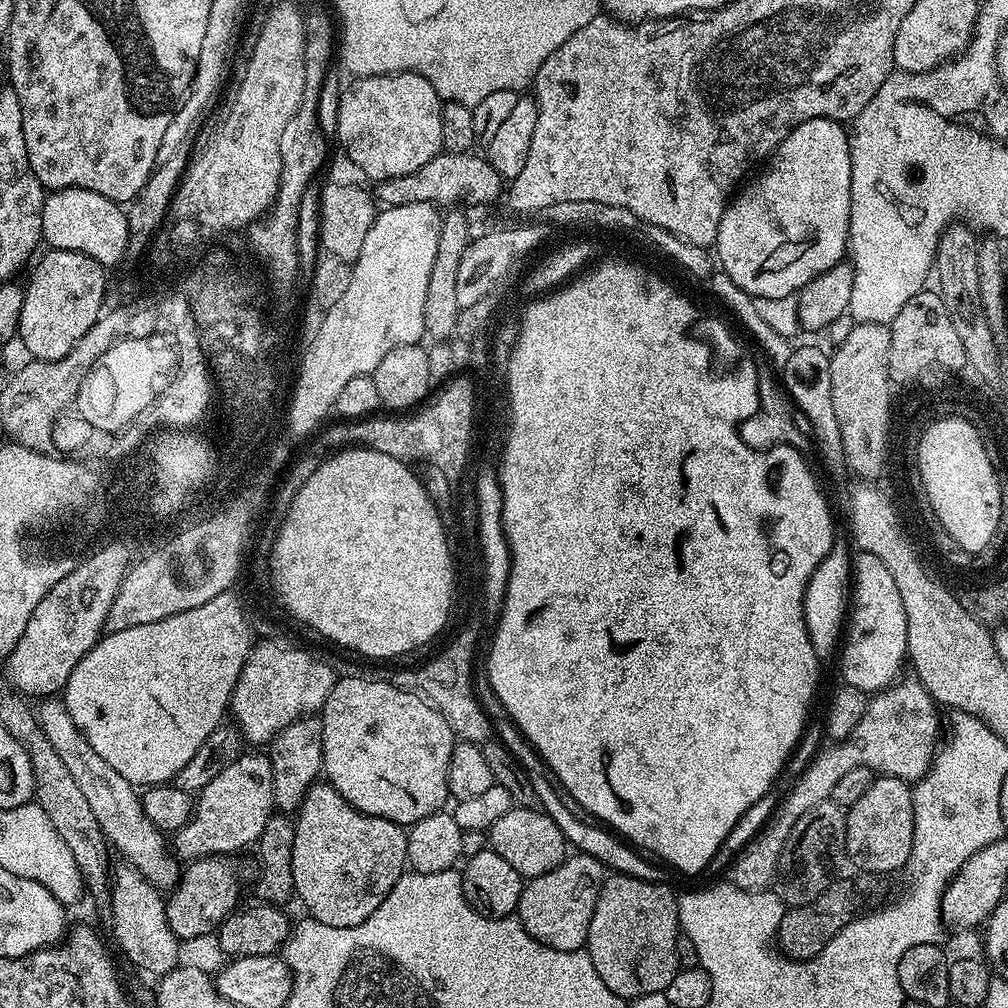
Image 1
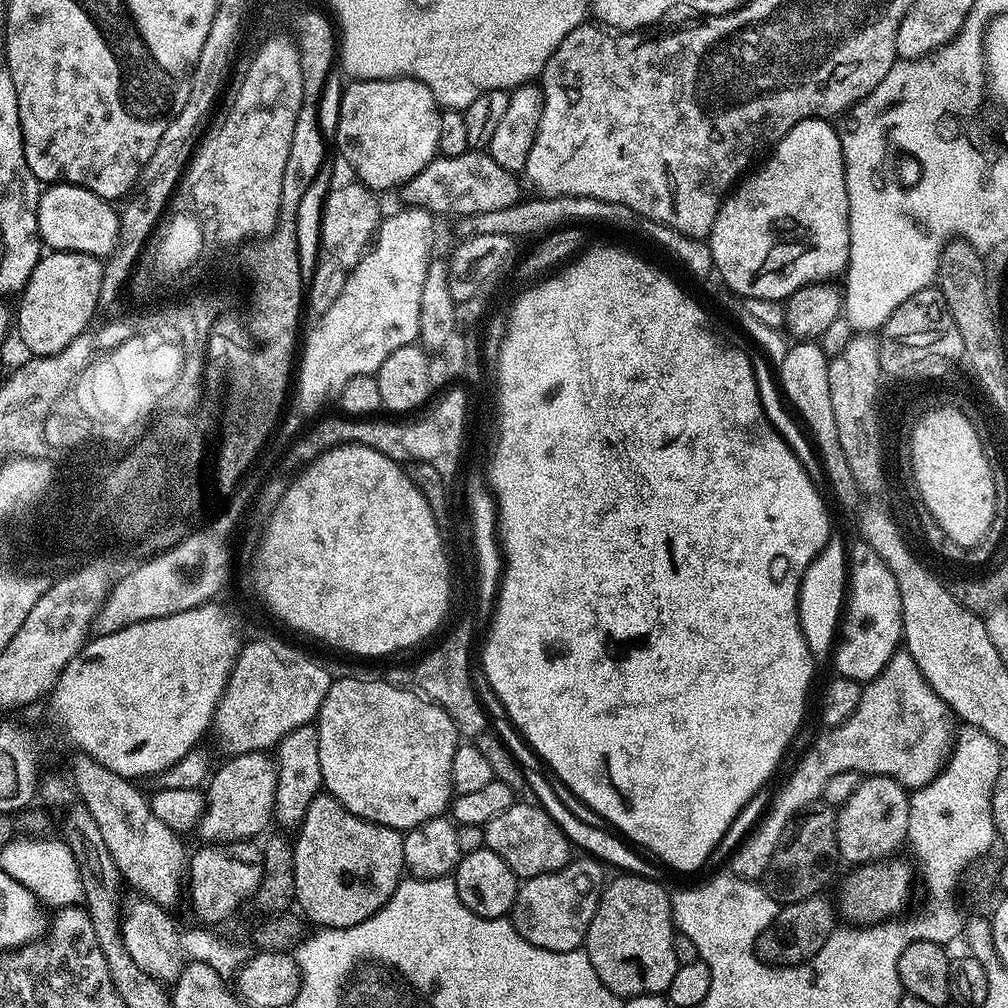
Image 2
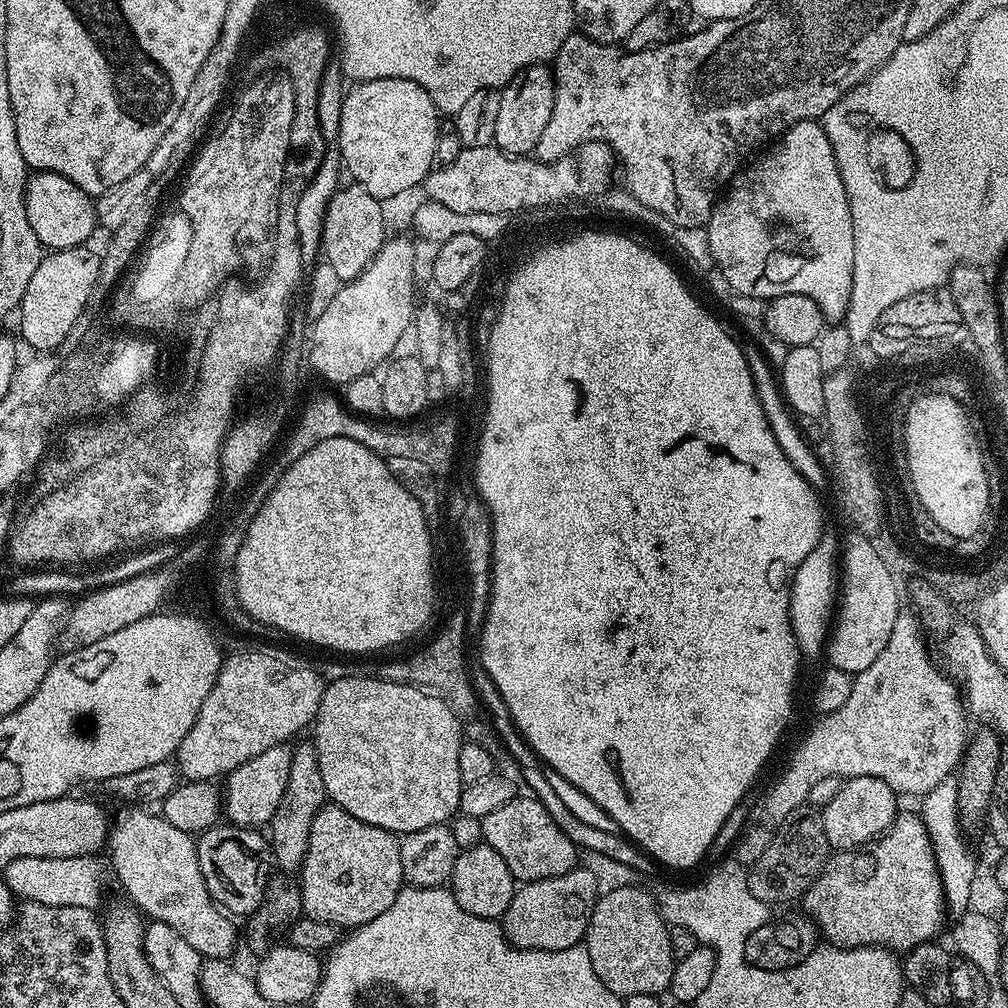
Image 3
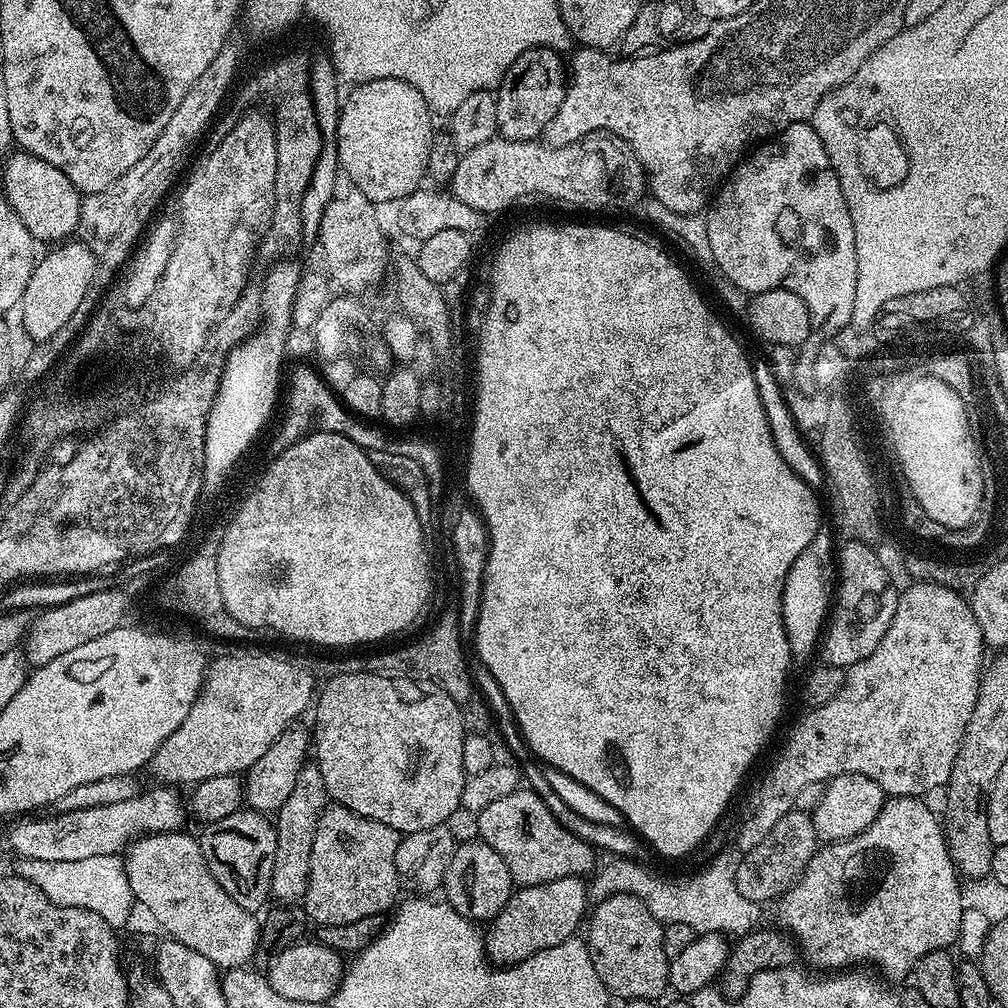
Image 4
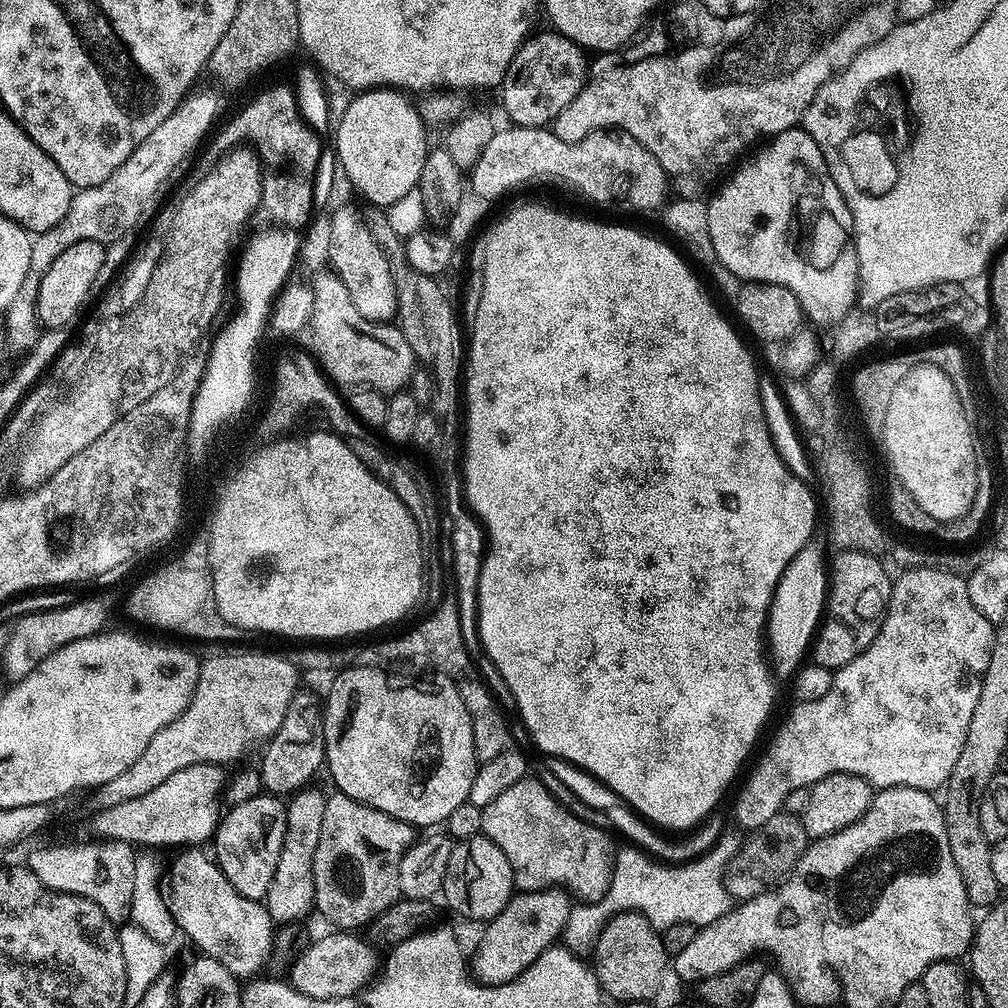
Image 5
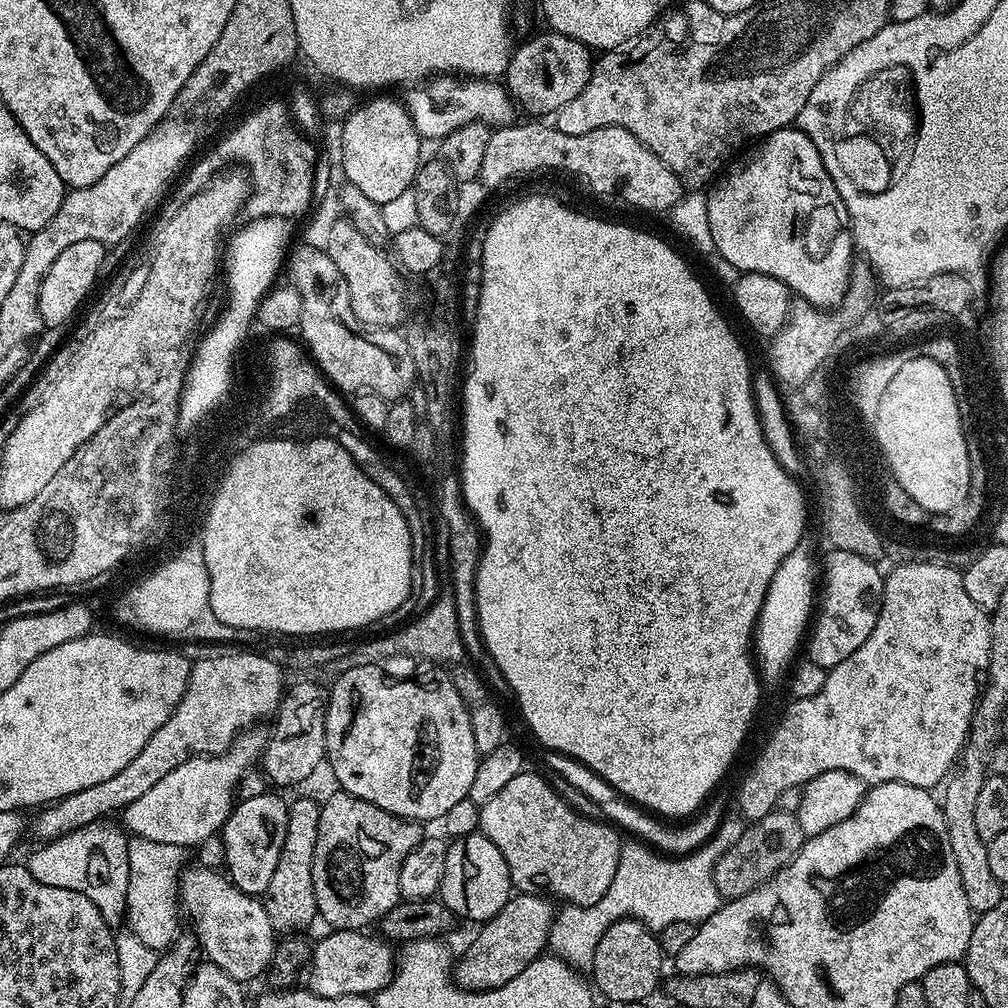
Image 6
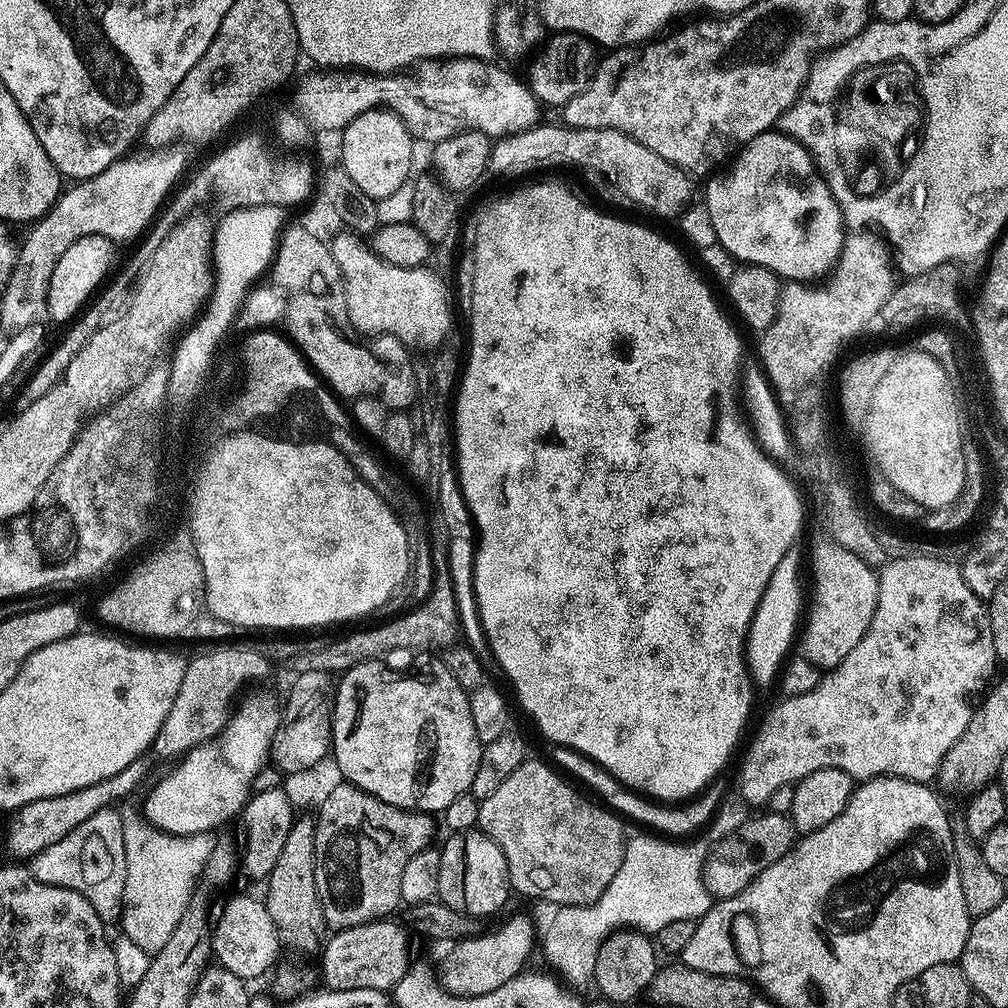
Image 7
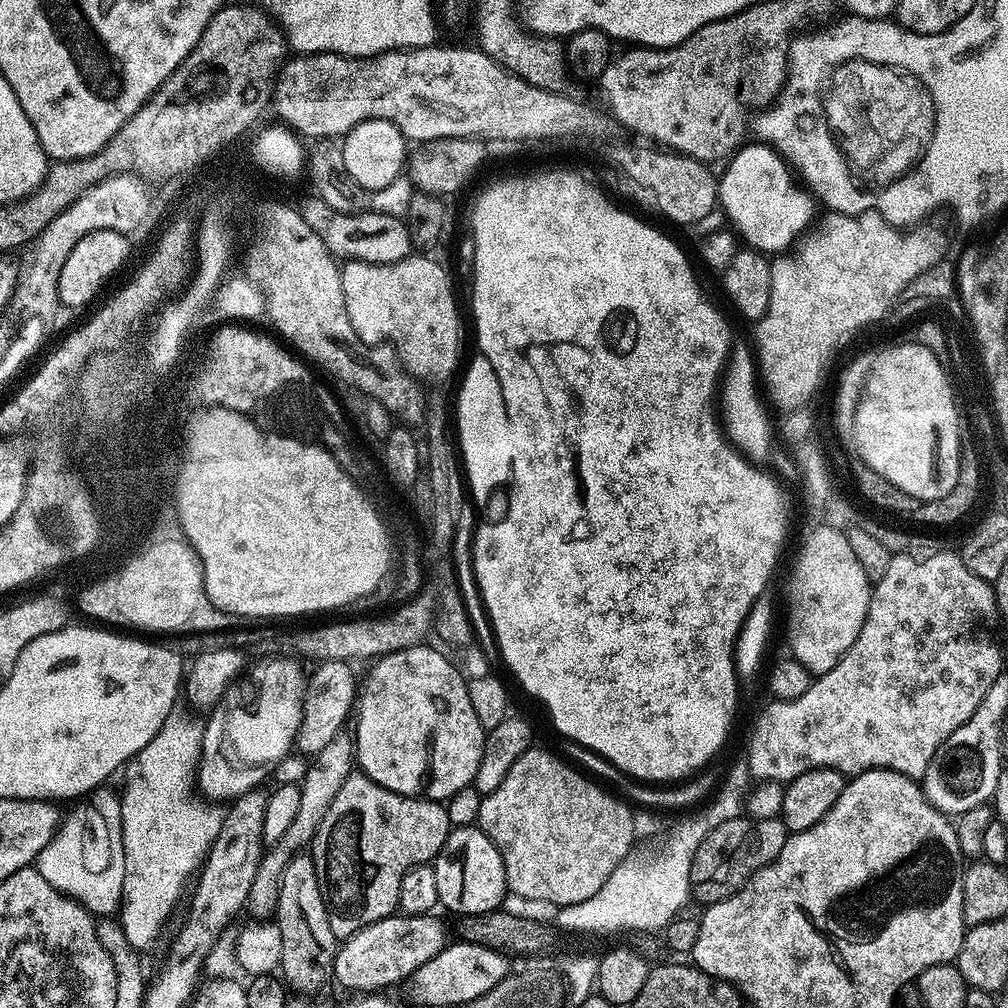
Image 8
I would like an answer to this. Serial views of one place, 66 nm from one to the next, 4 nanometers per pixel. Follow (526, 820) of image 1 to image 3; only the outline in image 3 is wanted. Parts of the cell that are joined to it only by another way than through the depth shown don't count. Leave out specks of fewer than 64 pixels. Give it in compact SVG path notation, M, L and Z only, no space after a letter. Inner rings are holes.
M531 794L517 795L515 800L506 802L506 806L498 806L498 810L482 817L480 825L484 835L483 843L498 853L502 857L502 862L506 862L506 866L510 866L512 879L517 882L558 878L558 874L566 874L572 868L577 867L578 849L576 844L558 826L558 822L554 822L554 818L550 818L546 806L542 806L542 802Z

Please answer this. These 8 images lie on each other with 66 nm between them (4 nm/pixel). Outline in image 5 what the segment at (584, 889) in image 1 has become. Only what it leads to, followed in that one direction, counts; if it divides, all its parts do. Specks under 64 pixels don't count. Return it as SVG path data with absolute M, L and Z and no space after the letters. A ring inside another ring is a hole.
M546 888L542 892L517 891L512 901L493 920L483 925L484 933L481 934L480 945L476 948L476 957L471 957L470 960L475 979L481 984L505 984L521 976L544 951L553 947L563 937L564 927L573 907L573 897L563 888Z

